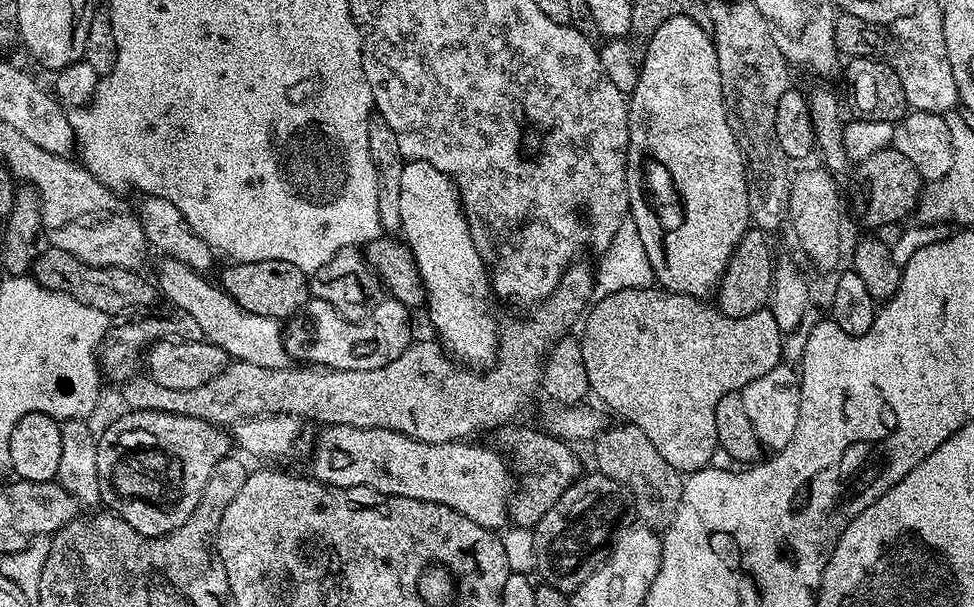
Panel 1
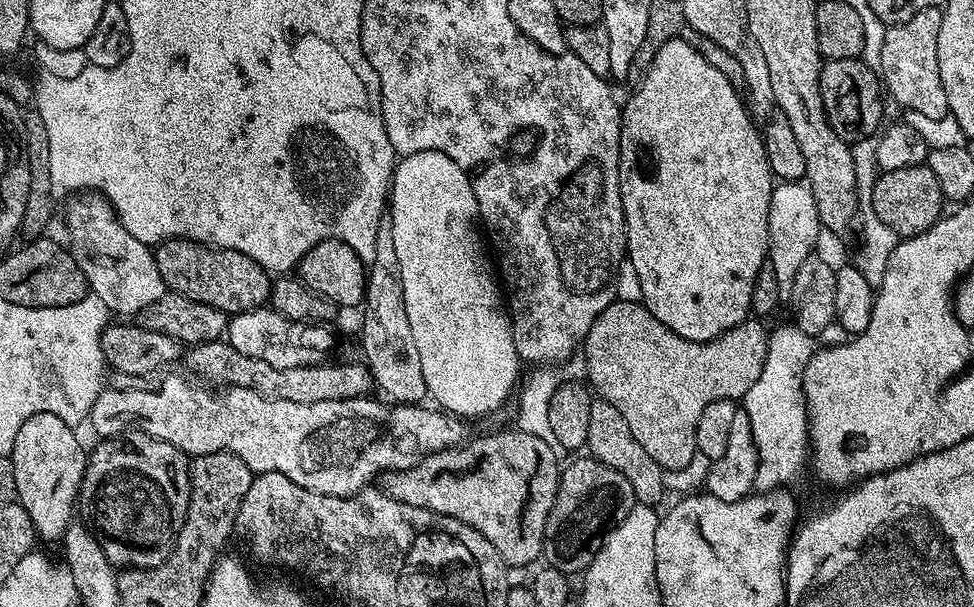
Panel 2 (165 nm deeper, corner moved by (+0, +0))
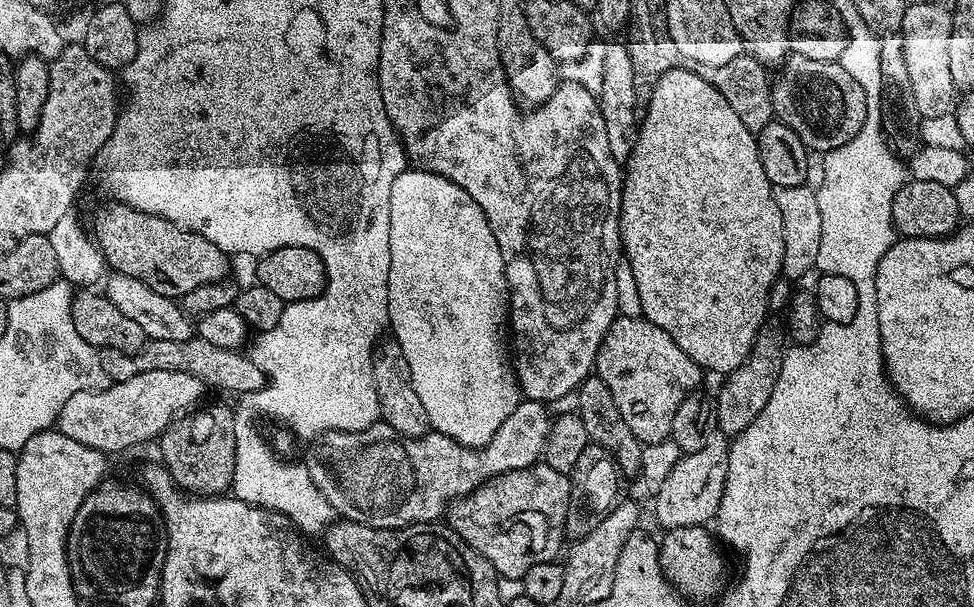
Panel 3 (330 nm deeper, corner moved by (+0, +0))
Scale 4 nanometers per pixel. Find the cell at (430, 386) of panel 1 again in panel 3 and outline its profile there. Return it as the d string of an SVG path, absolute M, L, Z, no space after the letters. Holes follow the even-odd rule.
M199 338L182 342L148 340L137 352L106 348L100 352L100 365L102 370L106 370L108 379L112 382L134 378L134 374L146 374L146 370L178 370L182 374L192 374L209 389L225 388L228 392L251 394L266 387L265 374L253 362L251 355L235 348L214 346Z

